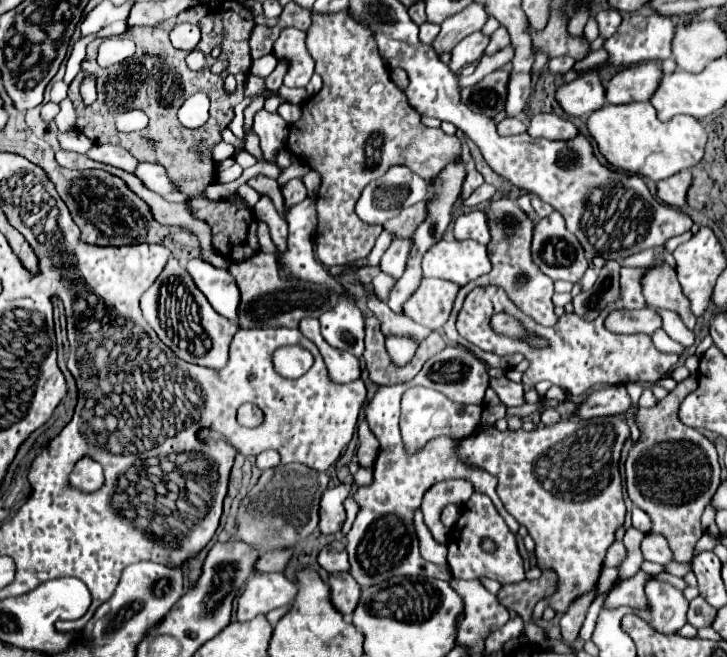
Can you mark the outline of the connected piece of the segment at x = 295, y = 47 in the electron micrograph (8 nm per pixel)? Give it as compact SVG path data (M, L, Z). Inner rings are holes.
M284 28L274 42L274 54L290 60L290 70L284 76L284 86L306 86L314 74L314 58L306 48L306 32Z

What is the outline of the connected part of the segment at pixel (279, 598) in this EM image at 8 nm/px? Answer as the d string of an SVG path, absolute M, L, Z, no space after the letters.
M280 572L254 574L246 582L238 598L236 618L238 622L248 622L258 614L268 614L274 608L290 604L294 596L296 596L296 584L284 578Z

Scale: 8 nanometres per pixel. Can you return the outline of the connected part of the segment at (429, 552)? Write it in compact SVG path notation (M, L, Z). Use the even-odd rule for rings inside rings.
M414 510L414 528L416 528L416 534L418 534L418 540L420 540L420 552L422 556L428 560L428 562L434 562L434 564L446 564L446 554L448 554L448 548L438 544L430 530L426 528L424 520L422 520L422 512L420 510Z

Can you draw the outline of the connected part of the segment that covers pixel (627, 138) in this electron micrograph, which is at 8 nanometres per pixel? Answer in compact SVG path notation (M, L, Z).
M650 102L614 106L608 104L588 118L590 136L596 140L600 154L618 170L626 170L644 178L664 180L680 170L696 166L704 156L708 134L704 126L690 116L676 116L670 122L660 122Z

